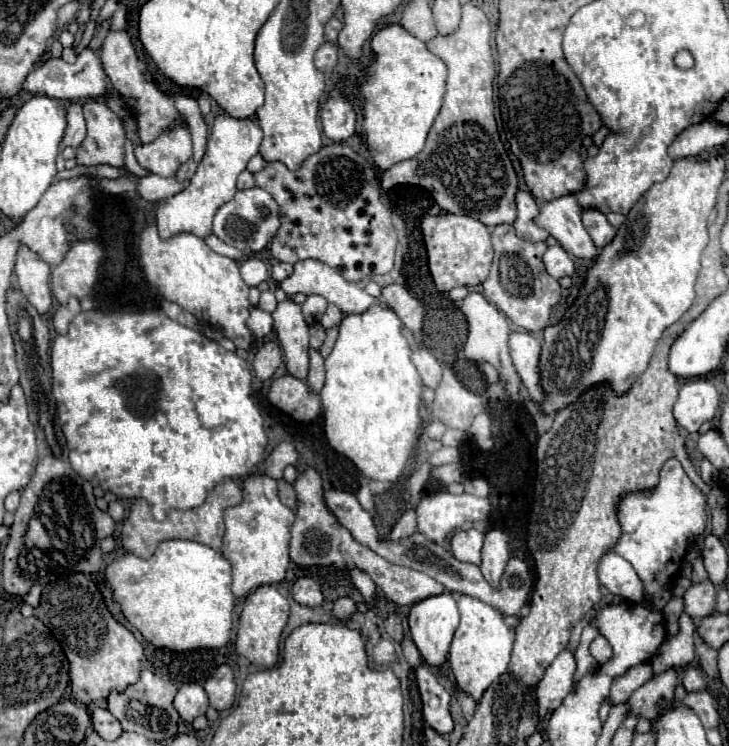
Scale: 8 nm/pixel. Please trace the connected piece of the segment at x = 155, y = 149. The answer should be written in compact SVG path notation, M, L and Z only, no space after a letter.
M181 121L161 131L151 143L135 145L137 161L155 175L173 177L177 167L191 159L191 133Z

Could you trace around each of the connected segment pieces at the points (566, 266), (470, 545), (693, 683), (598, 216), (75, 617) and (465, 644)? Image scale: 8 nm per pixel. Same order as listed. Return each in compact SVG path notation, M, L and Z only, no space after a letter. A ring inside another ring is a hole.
M555 245L555 247L549 247L545 257L545 267L547 267L547 273L555 279L561 279L561 277L573 277L575 273L575 265L573 265L573 259L571 255L561 247L561 245Z
M477 529L469 531L459 531L451 539L451 551L459 561L481 565L481 549L483 549L483 539L485 535Z
M687 667L683 673L683 687L687 691L705 691L705 679L697 667Z
M585 211L583 225L599 249L603 249L607 243L611 243L611 239L617 233L617 229L607 221L606 215L599 211ZM591 223L593 223L593 227L591 227Z
M73 573L45 585L37 617L55 635L67 655L71 689L77 703L87 705L101 699L105 701L111 691L123 693L139 679L141 661L145 659L143 645L129 629L111 617L103 603L103 595L89 577Z
M461 595L457 605L459 605L461 623L459 623L455 637L453 637L453 643L451 643L449 667L457 679L459 689L463 689L475 701L481 701L481 695L485 693L485 689L497 677L501 677L505 673L509 659L511 659L515 633L505 625L503 615L495 607L483 603L475 597Z

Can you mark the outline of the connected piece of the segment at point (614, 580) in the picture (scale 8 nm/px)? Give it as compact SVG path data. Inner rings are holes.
M607 551L601 557L597 577L601 585L605 585L613 595L619 595L623 599L641 601L645 595L645 589L639 577L635 575L635 569L631 567L631 563L613 551Z

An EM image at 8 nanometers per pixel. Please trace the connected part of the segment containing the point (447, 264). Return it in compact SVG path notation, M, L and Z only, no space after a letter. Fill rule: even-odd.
M443 213L437 217L425 217L421 229L429 257L429 271L433 275L437 289L451 291L453 287L459 285L475 287L487 281L493 263L493 245L491 245L491 235L481 221L469 215Z

